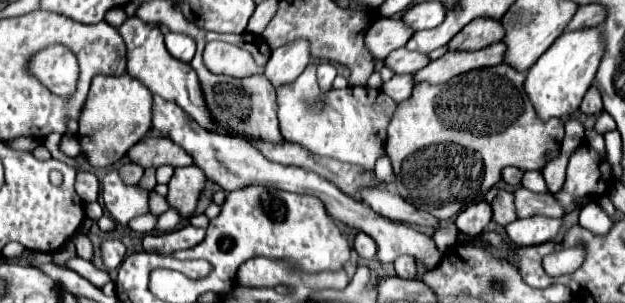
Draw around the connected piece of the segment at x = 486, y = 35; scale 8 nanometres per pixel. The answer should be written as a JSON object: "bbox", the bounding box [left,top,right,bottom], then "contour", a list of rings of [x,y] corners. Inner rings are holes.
{"bbox":[449,18,505,50],"contour":[[[479,18],[469,22],[457,36],[455,40],[449,42],[451,50],[481,50],[489,44],[499,42],[505,36],[505,28],[501,20],[491,20],[491,18]]]}

